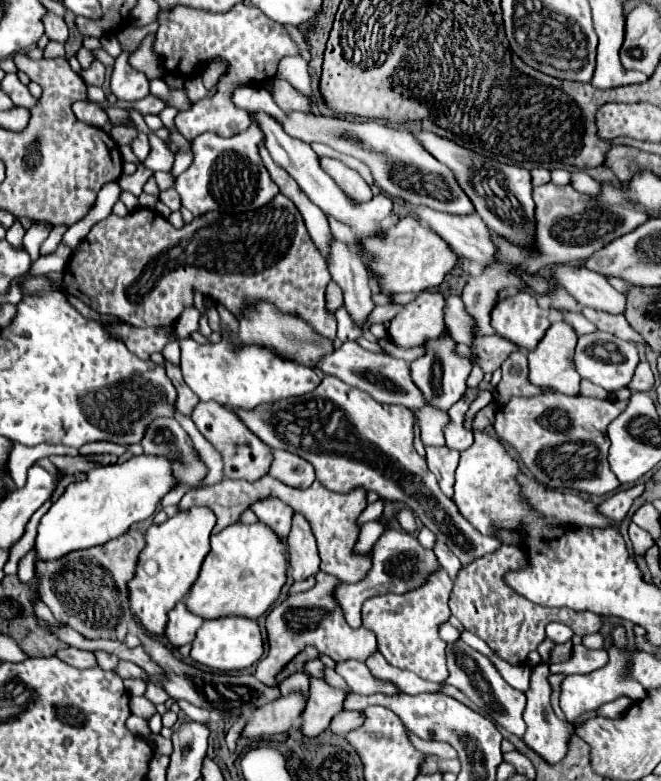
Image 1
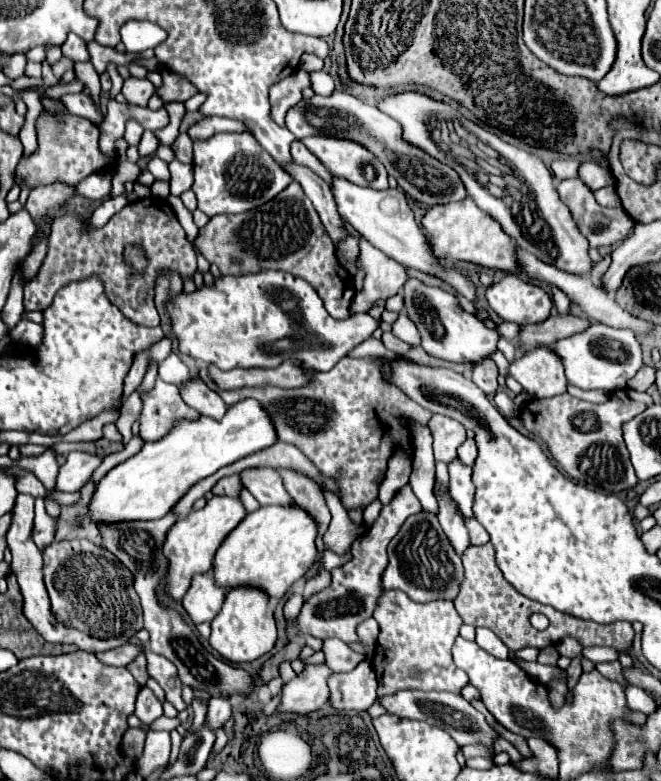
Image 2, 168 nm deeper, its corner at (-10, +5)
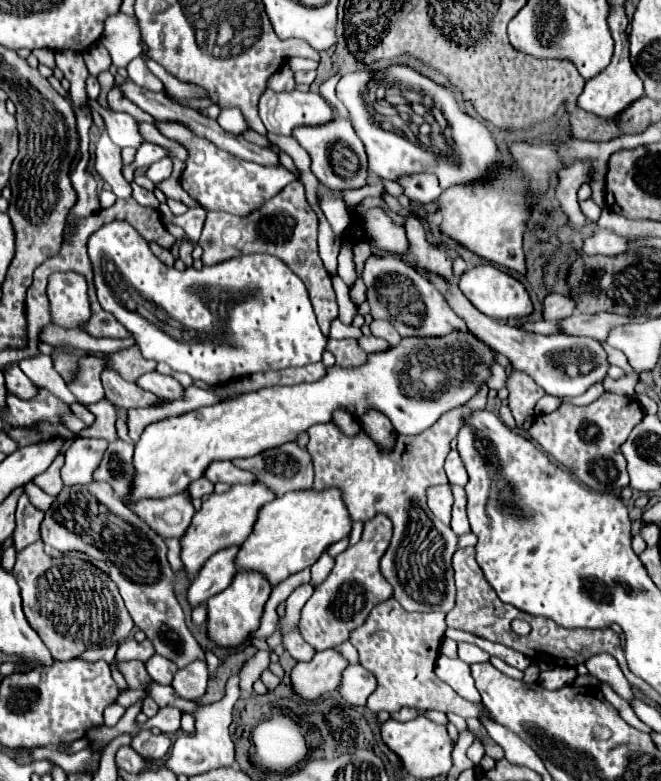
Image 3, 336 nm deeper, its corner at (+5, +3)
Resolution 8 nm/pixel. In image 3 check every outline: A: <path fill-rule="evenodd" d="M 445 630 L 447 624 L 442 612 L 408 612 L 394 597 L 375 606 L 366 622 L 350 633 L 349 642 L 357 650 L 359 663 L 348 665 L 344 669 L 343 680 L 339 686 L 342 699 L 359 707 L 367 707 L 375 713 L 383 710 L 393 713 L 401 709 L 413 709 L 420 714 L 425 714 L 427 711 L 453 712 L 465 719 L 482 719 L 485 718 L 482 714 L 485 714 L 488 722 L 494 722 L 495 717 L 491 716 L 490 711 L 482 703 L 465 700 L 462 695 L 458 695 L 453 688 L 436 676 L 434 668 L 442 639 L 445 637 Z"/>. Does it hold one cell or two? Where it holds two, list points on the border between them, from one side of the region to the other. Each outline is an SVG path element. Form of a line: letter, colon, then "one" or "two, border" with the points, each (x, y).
A: two, border (359, 662), (376, 680), (375, 689), (367, 698), (366, 706)

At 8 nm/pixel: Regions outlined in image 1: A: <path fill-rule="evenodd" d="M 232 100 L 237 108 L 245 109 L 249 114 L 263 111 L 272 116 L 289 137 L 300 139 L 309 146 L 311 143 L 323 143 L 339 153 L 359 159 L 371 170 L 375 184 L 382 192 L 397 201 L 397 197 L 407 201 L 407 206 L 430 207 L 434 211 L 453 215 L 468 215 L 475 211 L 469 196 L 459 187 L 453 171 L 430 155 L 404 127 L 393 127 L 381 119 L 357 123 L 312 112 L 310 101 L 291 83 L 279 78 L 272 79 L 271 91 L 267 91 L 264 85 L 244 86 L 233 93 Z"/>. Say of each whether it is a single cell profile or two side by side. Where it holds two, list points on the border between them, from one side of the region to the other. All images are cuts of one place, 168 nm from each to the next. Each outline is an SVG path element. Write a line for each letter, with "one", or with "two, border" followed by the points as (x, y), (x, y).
A: two, border (270, 91), (274, 102), (283, 110), (300, 109), (311, 112)

